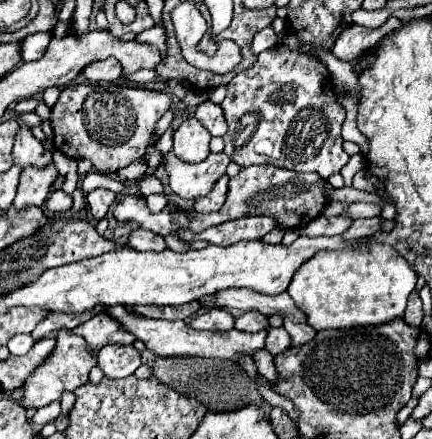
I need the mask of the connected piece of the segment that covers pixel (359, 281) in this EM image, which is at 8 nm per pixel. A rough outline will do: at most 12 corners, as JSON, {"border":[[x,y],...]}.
{"border":[[388,245],[322,251],[288,295],[310,327],[404,315],[416,273]]}

